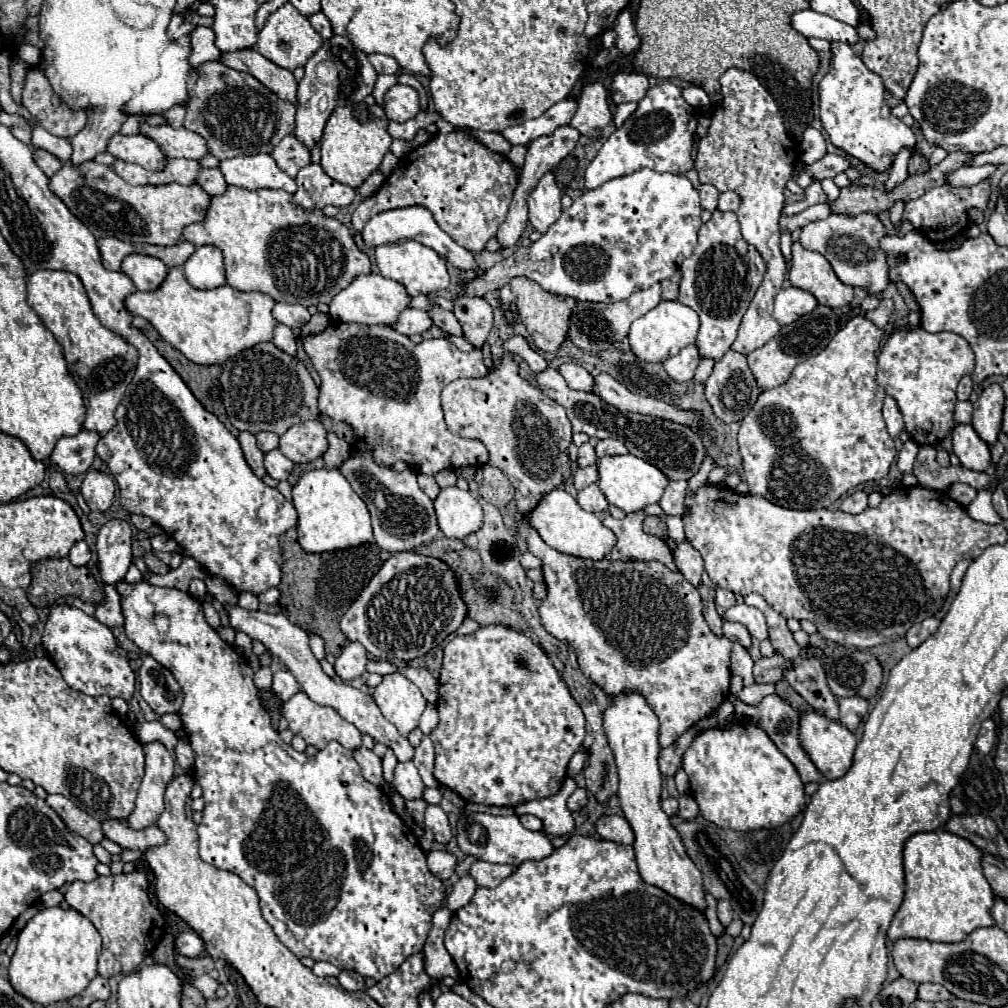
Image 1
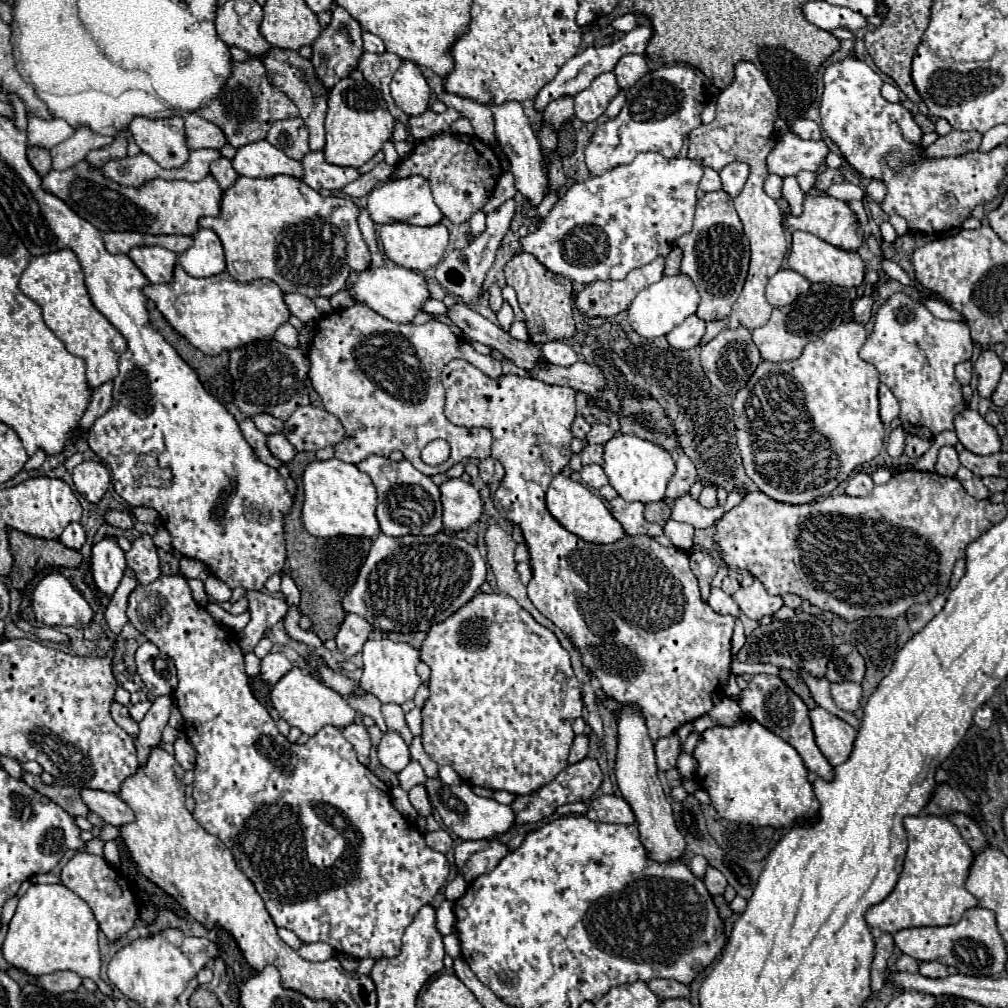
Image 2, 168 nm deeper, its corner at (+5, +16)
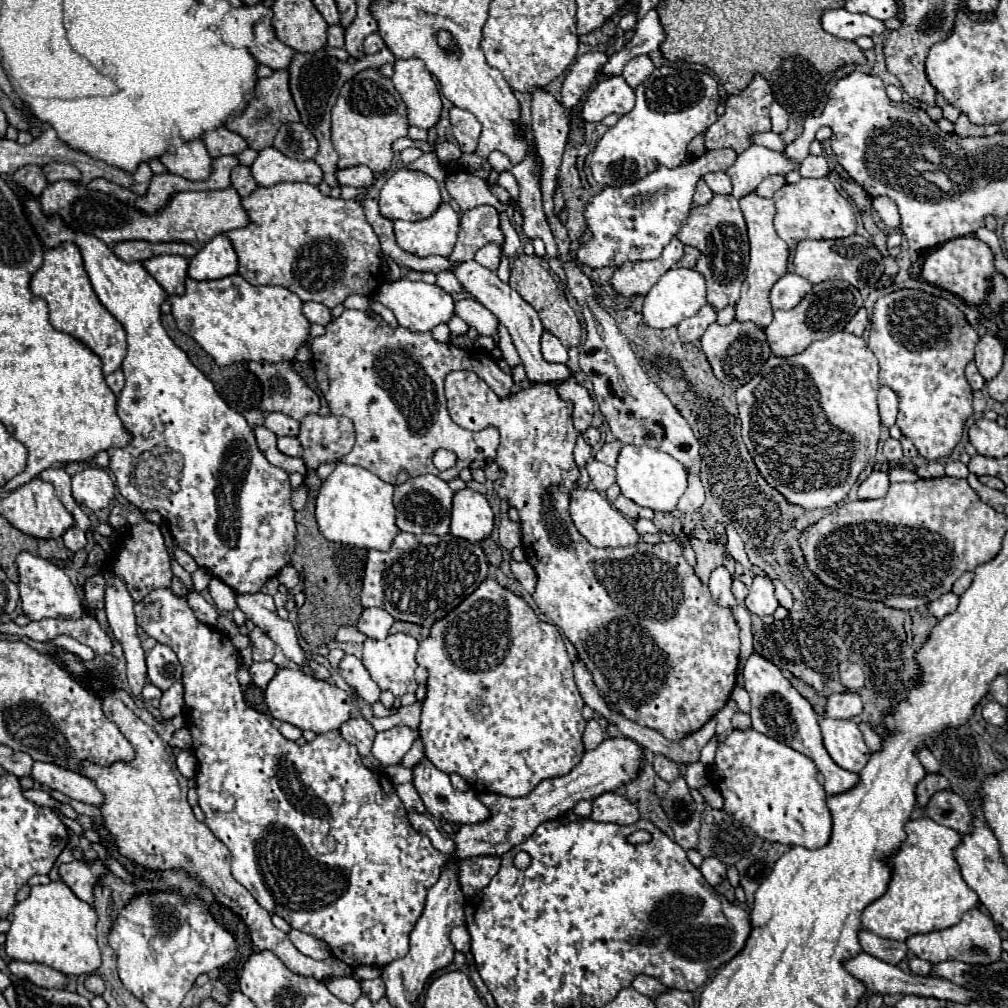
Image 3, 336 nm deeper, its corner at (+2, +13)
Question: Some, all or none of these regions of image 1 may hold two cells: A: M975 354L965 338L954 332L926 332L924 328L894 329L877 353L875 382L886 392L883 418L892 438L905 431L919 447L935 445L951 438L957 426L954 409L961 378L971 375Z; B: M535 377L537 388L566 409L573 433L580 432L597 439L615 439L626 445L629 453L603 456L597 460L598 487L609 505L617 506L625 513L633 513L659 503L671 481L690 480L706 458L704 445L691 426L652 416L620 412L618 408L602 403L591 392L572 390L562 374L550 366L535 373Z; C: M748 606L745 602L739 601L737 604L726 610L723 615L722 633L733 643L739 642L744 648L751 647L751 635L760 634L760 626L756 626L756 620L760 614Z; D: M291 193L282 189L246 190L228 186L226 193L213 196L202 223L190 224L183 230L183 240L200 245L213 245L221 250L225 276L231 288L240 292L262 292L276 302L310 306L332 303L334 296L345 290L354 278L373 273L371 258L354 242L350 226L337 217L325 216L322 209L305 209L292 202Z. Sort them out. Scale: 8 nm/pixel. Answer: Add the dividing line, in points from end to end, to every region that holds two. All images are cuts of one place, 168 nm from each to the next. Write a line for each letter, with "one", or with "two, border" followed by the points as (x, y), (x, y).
A: two, border (886, 395), (888, 394), (895, 401), (905, 430)
B: two, border (628, 453), (633, 453), (657, 466), (671, 480)
C: two, border (723, 619), (739, 621), (750, 633)
D: one

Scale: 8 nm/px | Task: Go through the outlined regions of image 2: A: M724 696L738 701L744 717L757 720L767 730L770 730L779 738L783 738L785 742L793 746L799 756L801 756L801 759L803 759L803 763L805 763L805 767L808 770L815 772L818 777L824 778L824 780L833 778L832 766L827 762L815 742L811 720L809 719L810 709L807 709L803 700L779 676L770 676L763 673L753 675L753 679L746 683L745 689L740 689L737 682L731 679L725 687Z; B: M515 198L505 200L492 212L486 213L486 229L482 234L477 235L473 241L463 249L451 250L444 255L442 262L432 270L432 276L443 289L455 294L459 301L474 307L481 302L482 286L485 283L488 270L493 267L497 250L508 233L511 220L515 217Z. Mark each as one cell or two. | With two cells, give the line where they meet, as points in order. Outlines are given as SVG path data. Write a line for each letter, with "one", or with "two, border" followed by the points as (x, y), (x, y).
A: one
B: one

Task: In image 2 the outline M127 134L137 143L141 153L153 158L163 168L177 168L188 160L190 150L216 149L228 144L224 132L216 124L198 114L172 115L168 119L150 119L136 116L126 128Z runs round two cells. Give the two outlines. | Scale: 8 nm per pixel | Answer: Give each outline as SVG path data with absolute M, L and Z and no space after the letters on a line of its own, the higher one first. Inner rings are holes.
M184 113L183 117L184 134L189 150L219 150L228 144L224 132L216 124L194 113Z
M172 115L168 119L136 116L126 128L141 153L153 158L163 168L177 168L185 164L189 148L184 134L184 117Z

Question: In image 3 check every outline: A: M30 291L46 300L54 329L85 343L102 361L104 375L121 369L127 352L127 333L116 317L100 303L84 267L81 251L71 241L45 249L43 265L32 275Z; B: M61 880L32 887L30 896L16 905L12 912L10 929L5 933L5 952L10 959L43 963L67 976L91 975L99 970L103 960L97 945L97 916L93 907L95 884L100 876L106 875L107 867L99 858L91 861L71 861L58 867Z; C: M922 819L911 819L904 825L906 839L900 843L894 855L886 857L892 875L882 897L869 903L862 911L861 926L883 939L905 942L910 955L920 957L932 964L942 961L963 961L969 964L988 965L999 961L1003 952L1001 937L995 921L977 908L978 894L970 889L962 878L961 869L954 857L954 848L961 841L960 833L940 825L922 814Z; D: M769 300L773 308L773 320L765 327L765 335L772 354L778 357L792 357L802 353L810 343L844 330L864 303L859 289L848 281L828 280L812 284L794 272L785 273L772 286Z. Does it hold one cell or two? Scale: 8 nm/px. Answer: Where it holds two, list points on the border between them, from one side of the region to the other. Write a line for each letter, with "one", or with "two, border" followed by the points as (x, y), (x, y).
A: one
B: two, border (61, 879), (81, 900), (92, 904)
C: two, border (976, 907), (970, 908), (955, 924), (940, 930), (913, 934), (905, 942)
D: two, border (813, 284), (811, 289), (793, 307), (788, 310), (773, 310)

